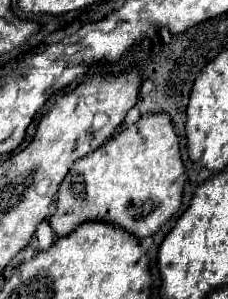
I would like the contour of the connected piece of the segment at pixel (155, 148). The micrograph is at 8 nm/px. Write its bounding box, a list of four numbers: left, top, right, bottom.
[50,113,186,239]

